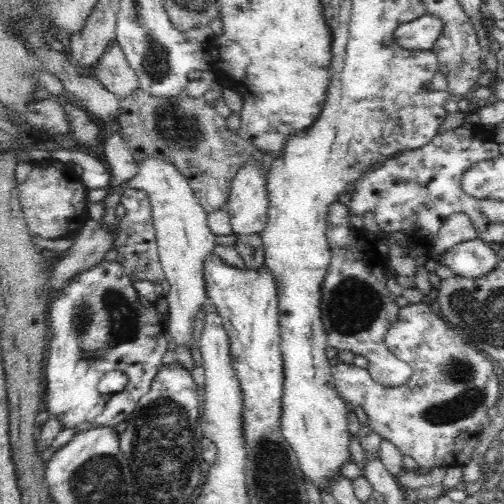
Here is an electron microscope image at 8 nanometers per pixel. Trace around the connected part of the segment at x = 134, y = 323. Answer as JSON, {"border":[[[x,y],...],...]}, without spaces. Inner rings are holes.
{"border":[[[104,260],[95,268],[78,273],[66,288],[60,288],[60,292],[53,294],[50,300],[48,348],[43,366],[44,403],[49,416],[55,416],[63,428],[76,433],[96,428],[96,424],[114,428],[135,412],[140,398],[150,390],[152,380],[166,354],[168,340],[165,327],[160,324],[155,303],[140,298],[133,283],[120,263]],[[112,370],[124,372],[128,382],[124,392],[106,398],[98,392],[98,383],[104,374]]]}

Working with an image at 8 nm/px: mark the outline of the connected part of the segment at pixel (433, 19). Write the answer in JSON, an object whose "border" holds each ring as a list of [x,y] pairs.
{"border":[[[424,14],[412,22],[402,24],[394,30],[394,40],[402,48],[408,50],[419,50],[427,54],[444,28],[444,21],[431,14]]]}

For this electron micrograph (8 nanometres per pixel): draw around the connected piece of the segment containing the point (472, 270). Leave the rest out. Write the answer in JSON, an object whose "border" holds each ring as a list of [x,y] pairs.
{"border":[[[478,238],[457,244],[437,261],[452,269],[455,275],[472,279],[487,276],[500,262],[496,251]]]}

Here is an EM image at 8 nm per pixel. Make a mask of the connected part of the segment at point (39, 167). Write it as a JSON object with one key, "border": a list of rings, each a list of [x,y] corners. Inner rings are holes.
{"border":[[[51,158],[34,162],[32,172],[18,188],[25,223],[32,235],[52,240],[71,237],[89,219],[88,189],[81,181],[79,170],[74,165]]]}

